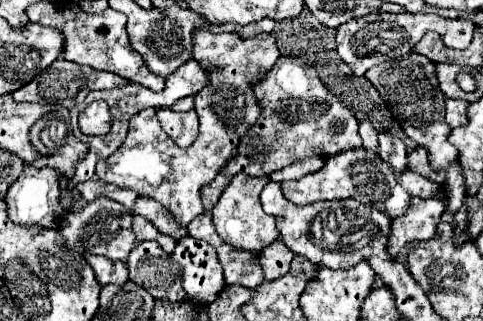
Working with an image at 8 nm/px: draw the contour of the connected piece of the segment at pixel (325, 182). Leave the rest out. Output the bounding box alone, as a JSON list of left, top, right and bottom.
[283,148,447,220]

